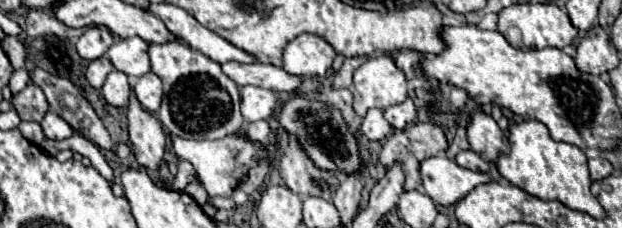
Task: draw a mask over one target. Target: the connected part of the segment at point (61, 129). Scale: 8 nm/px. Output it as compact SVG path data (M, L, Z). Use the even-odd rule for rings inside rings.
M49 111L45 115L41 127L43 127L43 133L45 133L47 139L59 139L61 141L61 139L67 139L67 137L73 135L73 129L53 111Z

